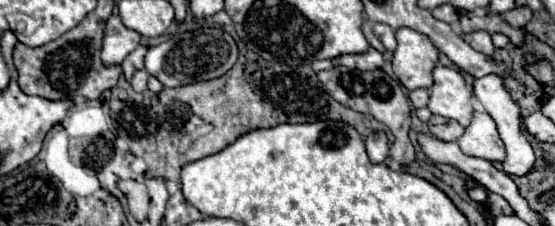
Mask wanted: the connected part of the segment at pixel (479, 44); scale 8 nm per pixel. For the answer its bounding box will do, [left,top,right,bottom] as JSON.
[463,31,495,57]

